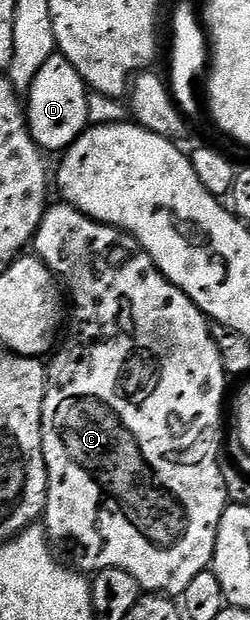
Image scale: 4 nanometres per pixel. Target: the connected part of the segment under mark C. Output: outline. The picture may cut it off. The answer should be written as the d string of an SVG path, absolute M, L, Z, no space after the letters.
M70 204L58 205L48 205L39 231L33 239L34 253L50 268L52 274L61 279L69 295L70 305L71 302L75 305L69 310L70 322L66 327L65 337L50 355L47 366L47 395L43 405L43 455L47 465L45 529L52 539L68 538L71 541L61 543L57 550L60 555L68 554L71 557L70 565L80 572L121 568L128 570L144 591L181 596L185 588L189 588L193 576L210 567L211 560L215 557L217 528L221 524L225 508L229 505L227 485L223 479L223 462L219 458L219 433L223 430L223 397L227 394L229 375L211 335L212 323L207 315L202 314L197 304L193 304L193 300L189 300L189 296L185 296L181 288L173 285L156 268L149 252L141 248L141 244L132 234L93 220Z

